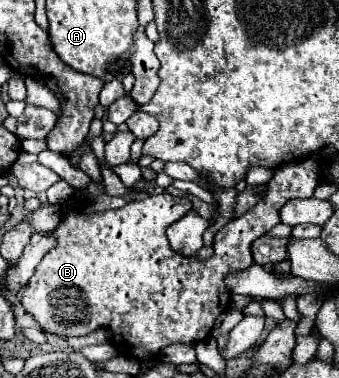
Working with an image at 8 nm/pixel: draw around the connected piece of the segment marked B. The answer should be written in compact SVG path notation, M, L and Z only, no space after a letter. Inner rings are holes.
M308 158L308 160L300 160L300 162L292 162L292 164L284 164L280 168L274 170L274 176L272 180L268 182L268 192L262 200L258 200L246 214L238 216L236 222L230 222L226 224L221 230L217 232L214 237L214 256L210 258L198 258L198 256L182 256L178 252L174 252L170 248L170 242L166 238L166 228L170 224L174 224L176 220L180 220L182 216L186 216L192 208L192 202L188 198L176 198L176 196L170 196L170 194L156 194L156 196L150 196L150 198L144 198L144 200L134 200L134 202L128 202L126 206L118 208L118 210L108 210L108 212L102 212L102 214L94 214L94 216L84 216L84 210L80 206L72 208L66 218L62 218L60 226L56 228L56 238L58 238L58 244L42 258L42 262L36 266L36 272L34 276L28 280L26 284L26 290L24 290L24 296L22 296L22 306L24 310L40 324L42 330L50 332L50 334L58 334L58 336L84 336L96 328L110 328L112 330L112 344L116 346L116 350L120 354L126 354L126 356L134 356L136 360L140 358L156 358L166 346L170 344L178 344L178 342L202 342L210 336L210 330L216 322L216 318L228 308L230 304L230 290L224 282L224 278L228 274L234 274L234 272L240 272L240 270L246 270L254 264L254 258L252 258L252 252L250 252L250 246L256 238L264 236L268 230L272 230L278 222L280 222L280 208L288 202L288 200L294 200L294 198L312 198L314 194L314 188L318 186L322 178L322 170L320 170L320 160L318 158Z

